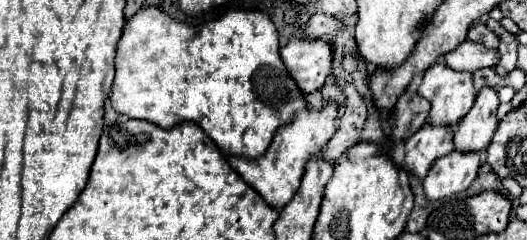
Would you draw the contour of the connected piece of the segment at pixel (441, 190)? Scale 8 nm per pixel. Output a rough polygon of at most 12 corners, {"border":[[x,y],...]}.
{"border":[[449,152],[423,180],[429,200],[469,188],[477,152]]}

